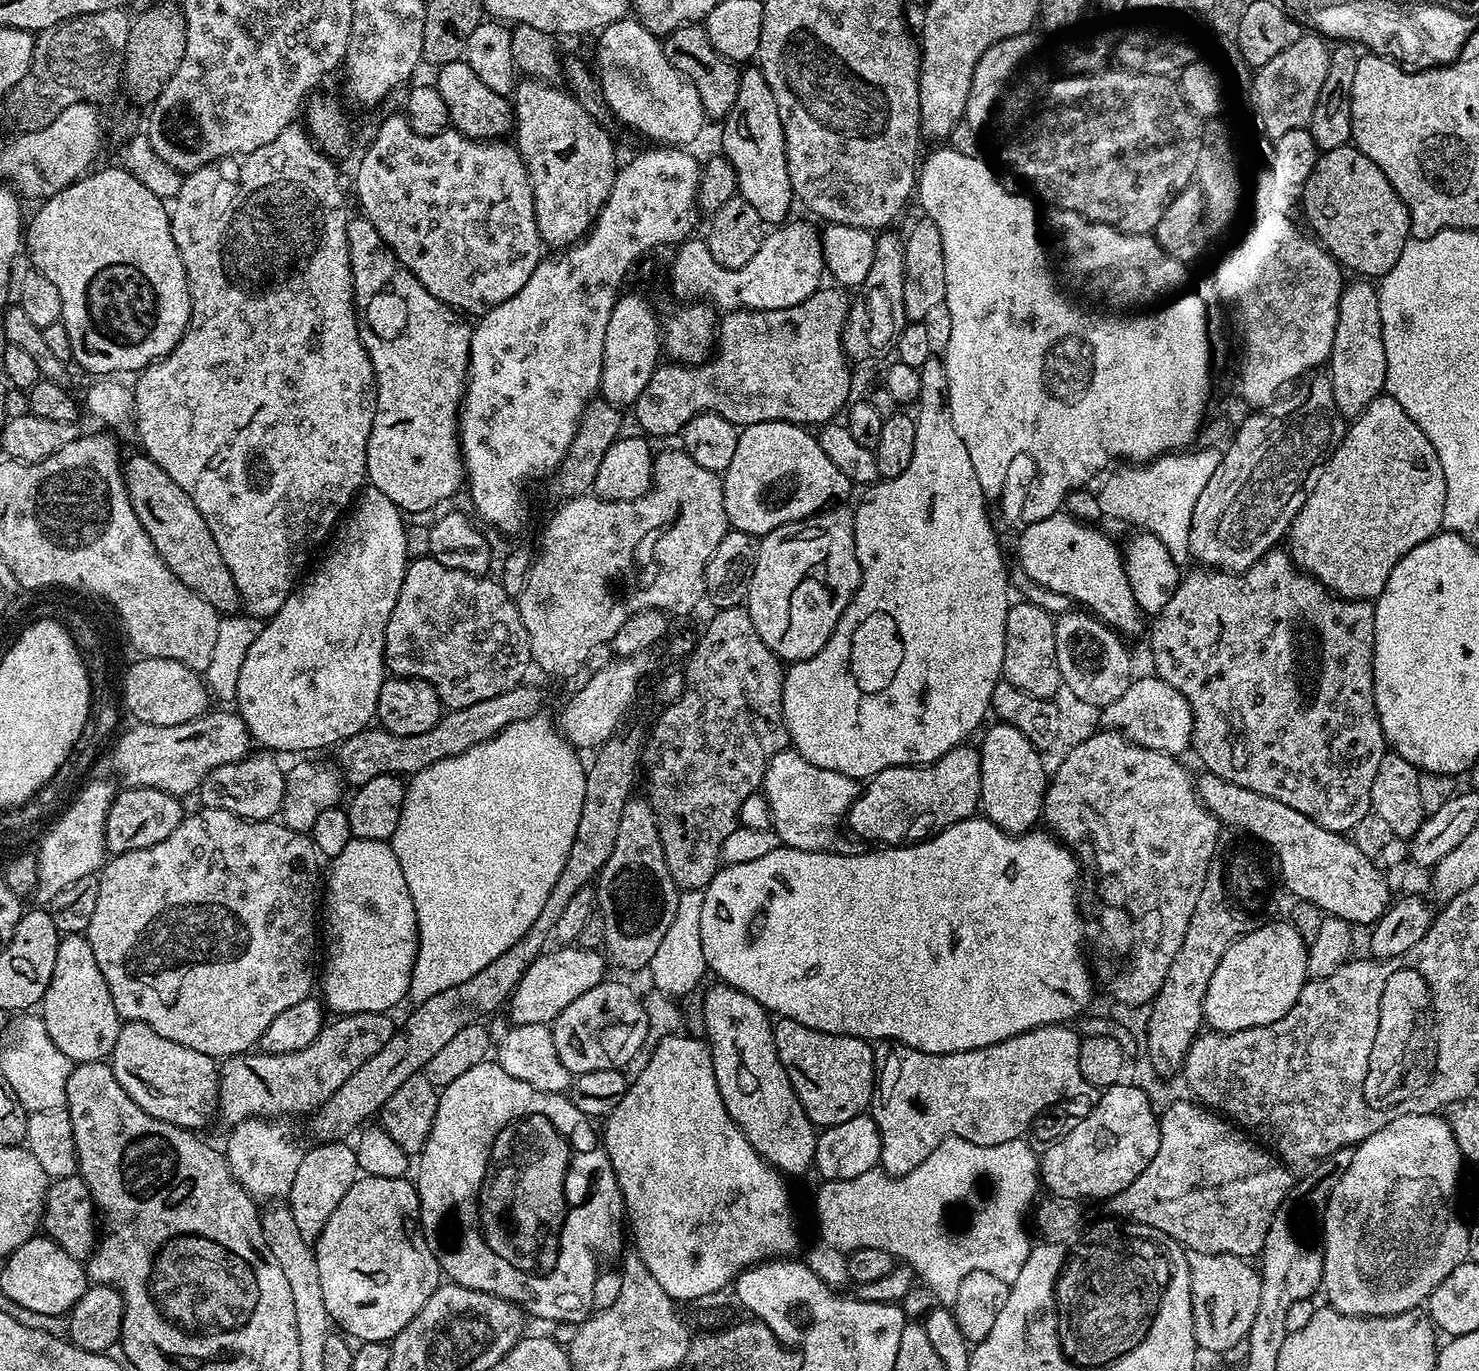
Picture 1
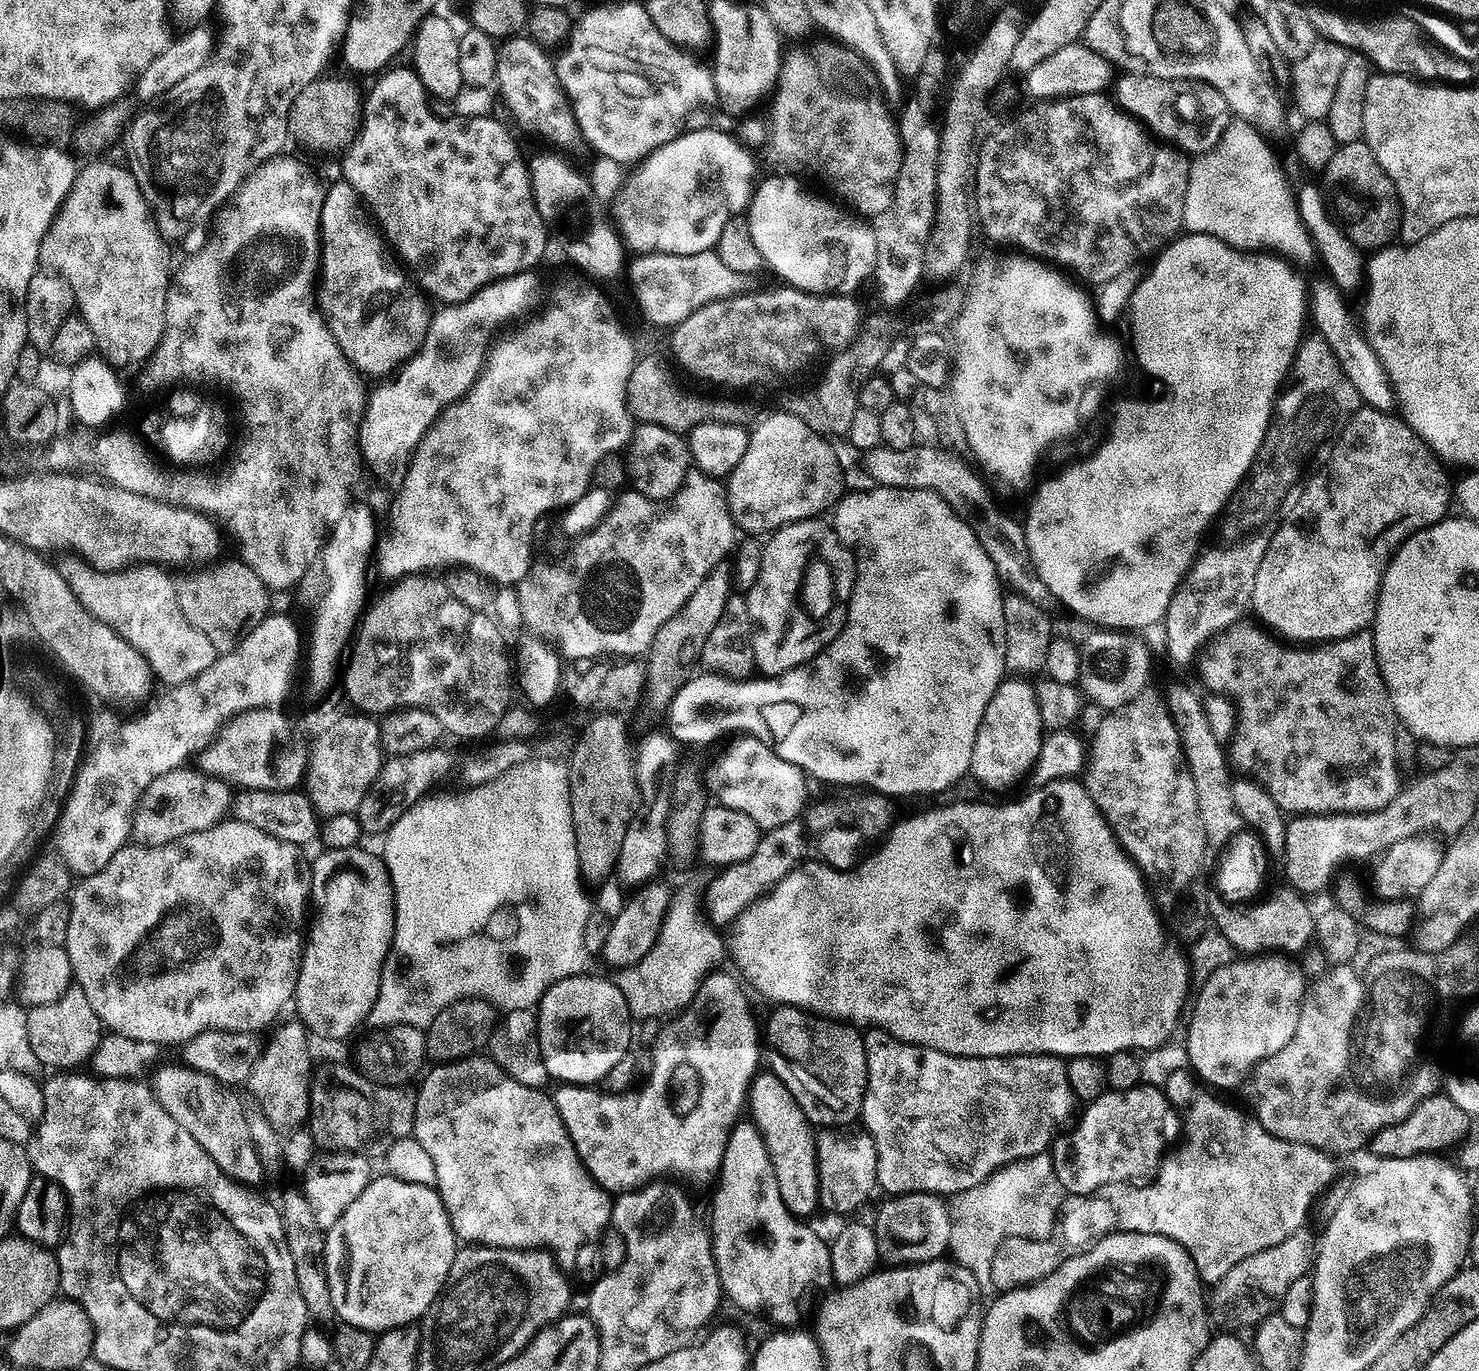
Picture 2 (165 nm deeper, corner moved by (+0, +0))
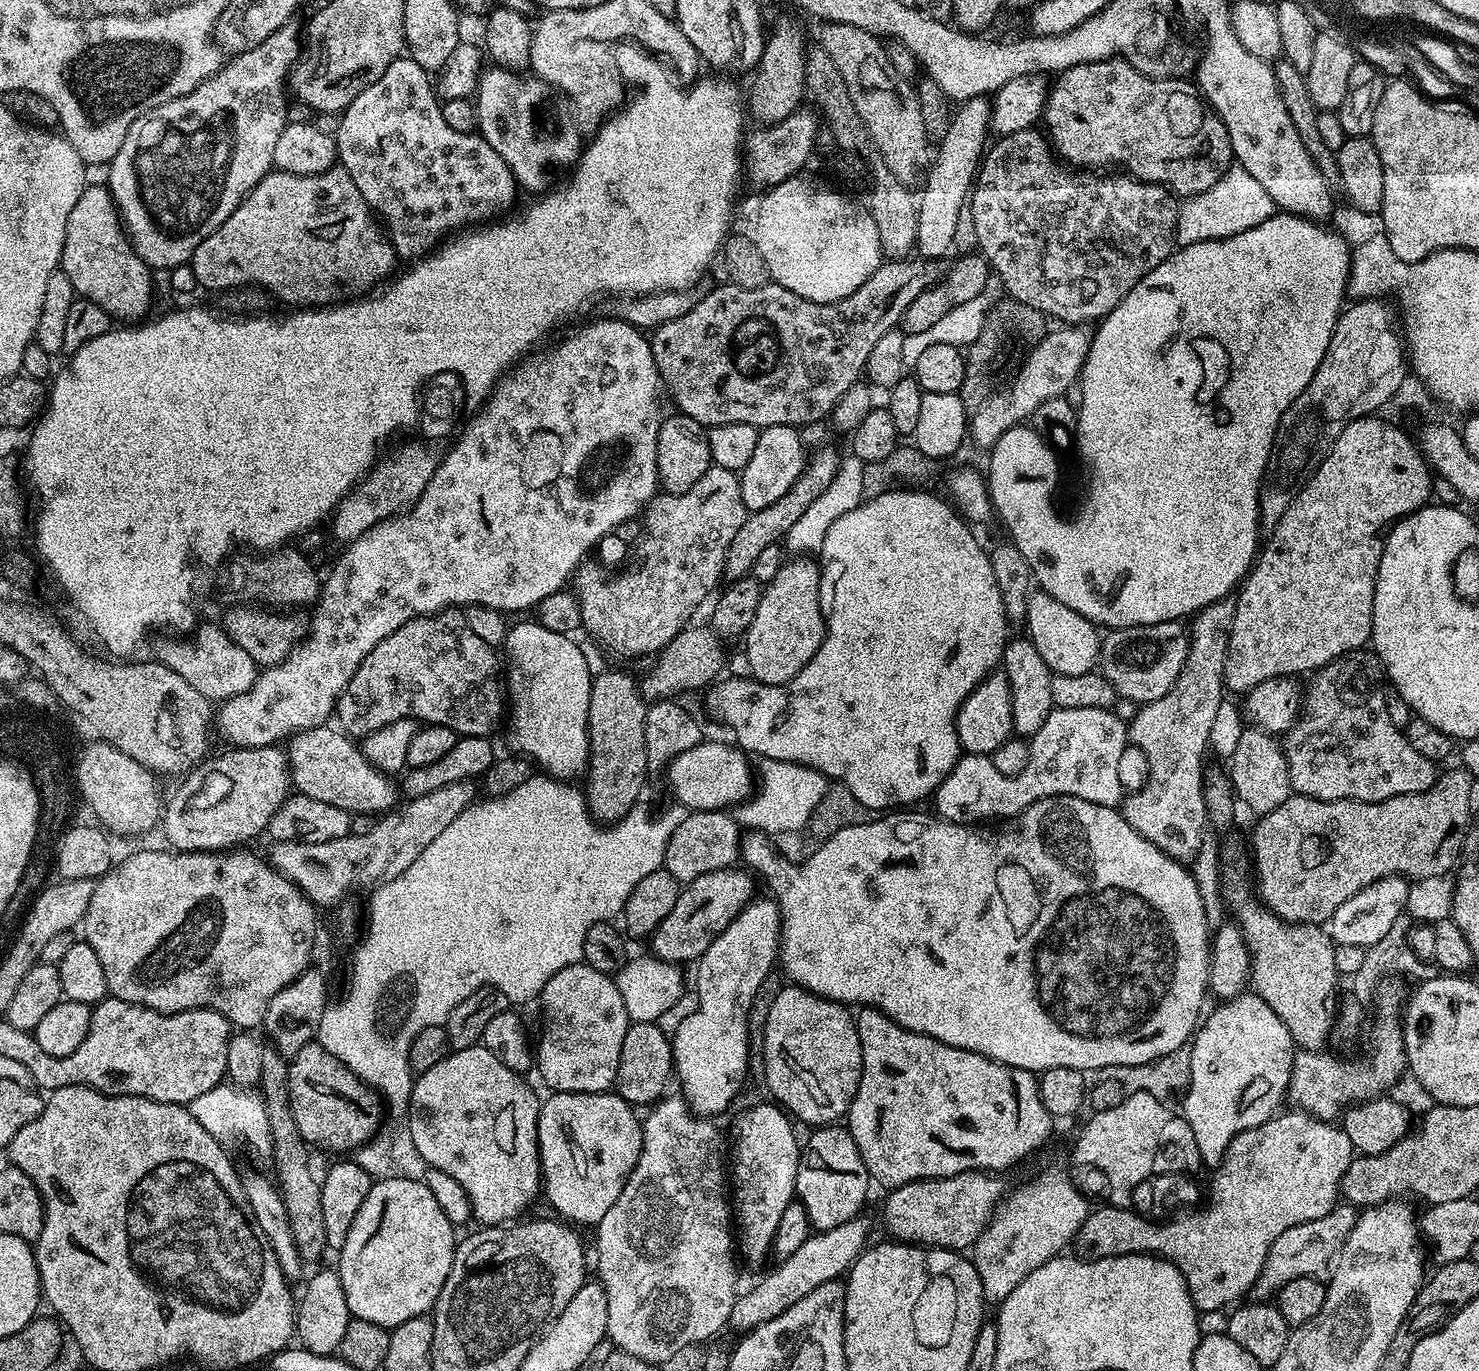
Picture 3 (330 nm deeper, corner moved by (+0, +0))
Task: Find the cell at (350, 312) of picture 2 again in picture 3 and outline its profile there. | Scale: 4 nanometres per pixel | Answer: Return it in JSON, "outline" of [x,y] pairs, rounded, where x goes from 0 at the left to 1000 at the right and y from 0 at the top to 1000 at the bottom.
{"outline":[[[225,121],[212,128],[185,124],[168,139],[158,156],[156,156],[145,171],[134,177],[134,182],[131,182],[128,192],[136,211],[151,213],[153,210],[165,210],[170,206],[185,213],[191,221],[197,222],[195,223],[221,223],[233,217],[243,217],[268,198],[268,182],[260,167],[254,163],[255,158],[233,122]]]}

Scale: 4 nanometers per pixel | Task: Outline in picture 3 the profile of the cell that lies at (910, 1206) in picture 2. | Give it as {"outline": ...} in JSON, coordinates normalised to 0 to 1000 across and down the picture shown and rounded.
{"outline":[[[651,855],[634,861],[619,861],[602,867],[598,875],[598,893],[603,901],[601,902],[629,910],[657,911],[680,872],[680,866],[676,861],[670,855]]]}

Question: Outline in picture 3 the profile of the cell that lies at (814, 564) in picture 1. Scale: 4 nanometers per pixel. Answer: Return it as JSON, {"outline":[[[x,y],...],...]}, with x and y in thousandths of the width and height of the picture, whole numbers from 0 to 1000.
{"outline":[[[546,405],[533,407],[516,430],[510,454],[502,465],[508,495],[513,499],[530,499],[550,480],[558,460],[558,443],[554,441],[554,414]]]}

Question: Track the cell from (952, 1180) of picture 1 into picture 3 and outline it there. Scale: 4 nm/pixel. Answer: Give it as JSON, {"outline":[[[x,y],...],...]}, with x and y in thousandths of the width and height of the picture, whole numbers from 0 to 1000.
{"outline":[[[709,852],[701,856],[677,875],[668,894],[656,913],[656,918],[663,930],[665,947],[675,953],[683,947],[683,941],[688,938],[702,923],[711,919],[725,907],[728,899],[734,891],[737,883],[736,873],[734,872],[717,852]]]}

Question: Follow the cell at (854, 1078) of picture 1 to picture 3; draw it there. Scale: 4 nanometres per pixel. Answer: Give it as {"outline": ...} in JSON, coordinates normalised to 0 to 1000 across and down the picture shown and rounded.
{"outline":[[[532,719],[519,732],[519,739],[517,741],[517,788],[519,790],[519,794],[522,796],[521,802],[531,811],[535,813],[539,818],[542,817],[546,821],[563,821],[567,815],[573,815],[573,808],[576,806],[577,798],[580,795],[580,789],[583,786],[583,763],[580,760],[580,751],[577,739],[571,733],[566,729],[560,729],[558,726],[554,726],[550,724],[546,724],[544,721]]]}

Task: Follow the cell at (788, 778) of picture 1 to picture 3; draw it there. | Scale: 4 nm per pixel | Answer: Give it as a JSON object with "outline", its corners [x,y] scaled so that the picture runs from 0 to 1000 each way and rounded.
{"outline":[[[477,539],[454,554],[450,561],[450,567],[457,580],[455,581],[456,586],[462,586],[469,592],[492,591],[509,580],[510,560],[506,558],[506,552],[500,545],[493,543]]]}

